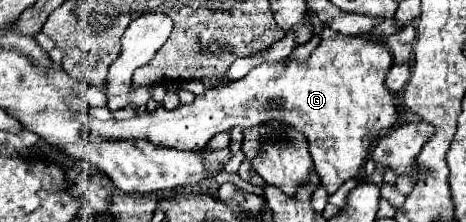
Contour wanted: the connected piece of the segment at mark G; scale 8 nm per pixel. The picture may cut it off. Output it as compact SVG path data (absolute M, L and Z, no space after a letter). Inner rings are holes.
M339 34L323 38L307 62L265 62L253 68L245 78L229 86L207 88L205 94L197 96L191 104L179 102L173 110L159 106L153 114L145 110L141 116L109 122L97 120L89 112L77 112L77 116L83 122L83 136L107 140L147 138L157 146L175 150L203 150L215 134L233 126L251 128L269 120L285 120L309 138L309 152L321 186L331 196L347 180L359 178L371 146L397 126L393 94L385 86L391 64L393 60L385 44L363 36ZM269 100L281 100L283 108L265 110Z

